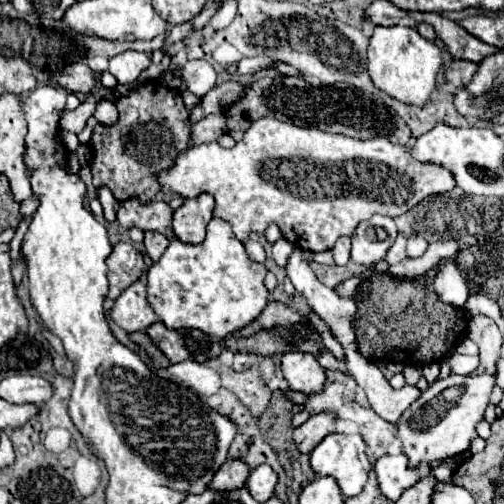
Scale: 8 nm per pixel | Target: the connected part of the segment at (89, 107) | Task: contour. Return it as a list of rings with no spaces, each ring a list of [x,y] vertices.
[[[83,101],[77,109],[73,109],[73,111],[63,111],[61,129],[79,135],[79,133],[83,131],[83,127],[85,127],[87,119],[93,115],[95,105],[97,105],[97,103],[93,103],[93,101]]]

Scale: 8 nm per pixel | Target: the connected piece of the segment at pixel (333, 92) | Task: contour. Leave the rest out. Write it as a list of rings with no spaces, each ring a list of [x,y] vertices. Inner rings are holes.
[[[263,77],[253,81],[243,97],[229,105],[227,113],[229,135],[239,141],[249,125],[261,117],[273,117],[281,121],[291,121],[297,127],[315,127],[327,133],[339,133],[353,139],[371,139],[371,137],[387,137],[391,143],[407,145],[411,135],[405,121],[387,105],[371,93],[363,93],[359,89],[337,89],[337,87],[311,87],[305,81],[297,81],[295,77]]]

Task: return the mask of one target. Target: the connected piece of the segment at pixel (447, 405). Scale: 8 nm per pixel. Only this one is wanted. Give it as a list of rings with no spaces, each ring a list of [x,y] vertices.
[[[449,375],[443,381],[431,383],[429,389],[411,403],[395,425],[395,437],[401,441],[403,453],[409,457],[409,467],[425,471],[433,461],[445,461],[465,453],[471,441],[477,437],[475,425],[479,419],[483,419],[493,385],[495,379],[491,375]]]

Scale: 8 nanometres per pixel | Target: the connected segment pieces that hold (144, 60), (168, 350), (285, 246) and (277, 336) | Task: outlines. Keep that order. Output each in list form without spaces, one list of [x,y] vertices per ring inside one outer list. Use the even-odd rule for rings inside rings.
[[[123,51],[115,55],[109,61],[109,73],[121,83],[131,85],[137,81],[143,69],[151,65],[151,53],[139,53],[139,51]]]
[[[157,321],[157,323],[153,323],[153,325],[147,329],[147,335],[149,335],[149,339],[151,339],[159,349],[163,349],[165,357],[167,357],[171,363],[179,363],[179,361],[191,359],[189,349],[185,349],[185,341],[183,341],[181,331],[167,329],[161,321]]]
[[[281,237],[281,239],[273,245],[273,259],[275,259],[275,263],[277,263],[279,267],[285,267],[285,265],[287,265],[291,253],[293,253],[293,245],[291,245],[285,237]]]
[[[273,301],[267,303],[265,311],[255,321],[227,335],[223,339],[223,347],[233,353],[255,353],[255,355],[281,355],[289,351],[303,351],[303,353],[317,355],[321,349],[321,339],[315,327],[305,317],[301,317],[295,309],[287,307],[285,303]]]

